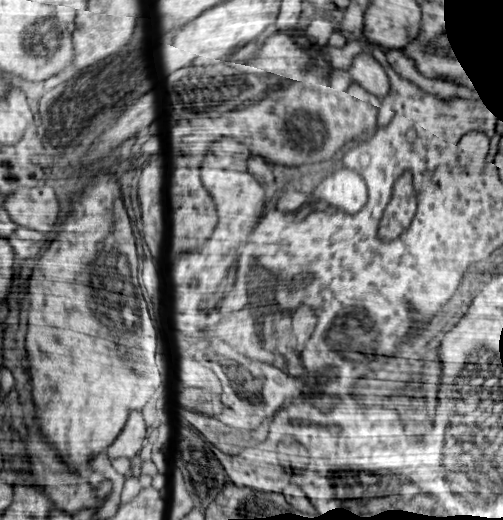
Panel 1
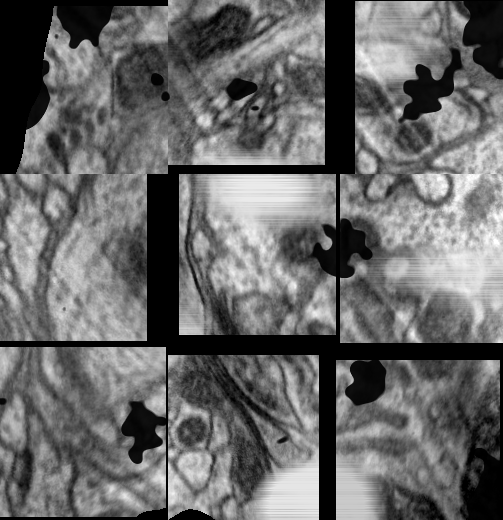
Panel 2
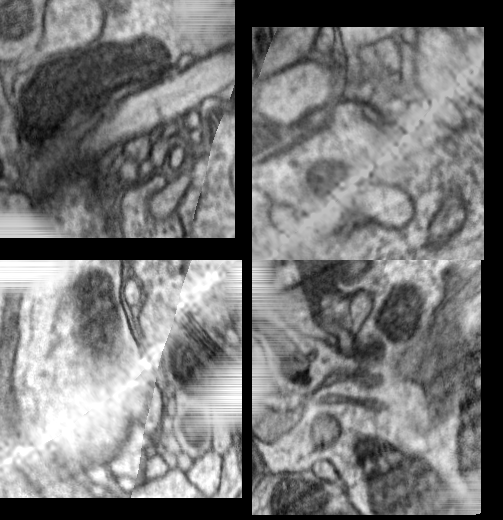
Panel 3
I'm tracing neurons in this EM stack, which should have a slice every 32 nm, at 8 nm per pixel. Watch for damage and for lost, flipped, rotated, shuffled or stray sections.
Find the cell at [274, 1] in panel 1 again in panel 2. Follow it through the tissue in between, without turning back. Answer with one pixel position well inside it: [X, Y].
[385, 62]

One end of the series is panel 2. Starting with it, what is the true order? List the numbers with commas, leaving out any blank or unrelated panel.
2, 3, 1

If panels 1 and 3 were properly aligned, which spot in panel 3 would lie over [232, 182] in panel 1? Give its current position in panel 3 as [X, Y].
[257, 232]

